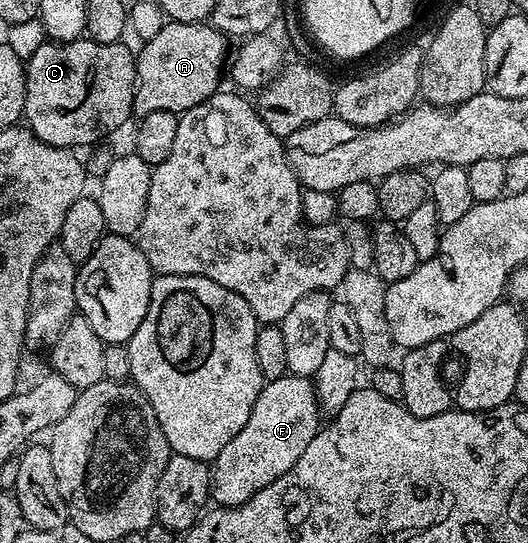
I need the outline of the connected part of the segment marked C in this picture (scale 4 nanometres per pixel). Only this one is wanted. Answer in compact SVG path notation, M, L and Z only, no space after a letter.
M90 38L46 43L25 60L27 97L23 114L26 127L37 139L49 146L79 150L82 144L98 145L110 132L117 131L127 119L132 119L136 57L125 43L102 44Z

